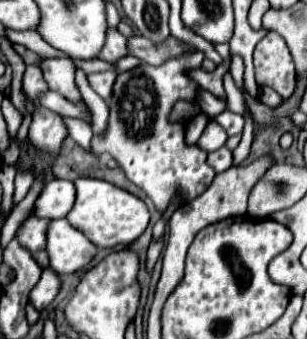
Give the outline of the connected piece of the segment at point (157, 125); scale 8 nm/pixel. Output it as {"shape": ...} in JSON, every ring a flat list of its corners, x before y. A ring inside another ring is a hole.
{"shape":[[192,51,178,59,170,59,160,67,142,63,132,71,118,75,114,83,114,95,110,99,110,121,108,133,104,137,94,137,94,153,110,153,126,177,136,183,154,201,154,205,164,211,168,201,176,191,184,193,184,201,198,197,214,179,214,169,206,163,206,151,184,143,186,127,184,123,168,123,168,113,176,101,196,97,198,85,184,73,186,69,200,67,204,55]]}

